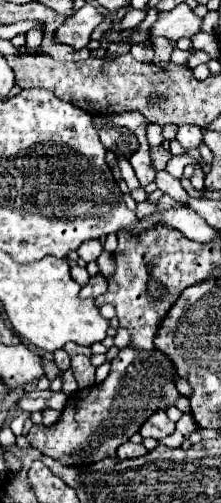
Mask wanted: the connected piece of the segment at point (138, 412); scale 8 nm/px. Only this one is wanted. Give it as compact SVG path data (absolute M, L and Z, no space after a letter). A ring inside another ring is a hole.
M126 347L112 361L104 383L72 393L60 421L50 427L34 425L28 439L40 453L56 461L76 461L72 463L76 467L92 465L102 457L116 457L118 445L126 443L134 433L138 433L140 425L146 423L150 413L156 409L166 411L168 407L176 405L176 397L180 395L174 385L176 377L178 371L174 369L174 363L162 355L162 351L154 349L154 353L138 353L136 349ZM62 429L70 429L70 433Z

